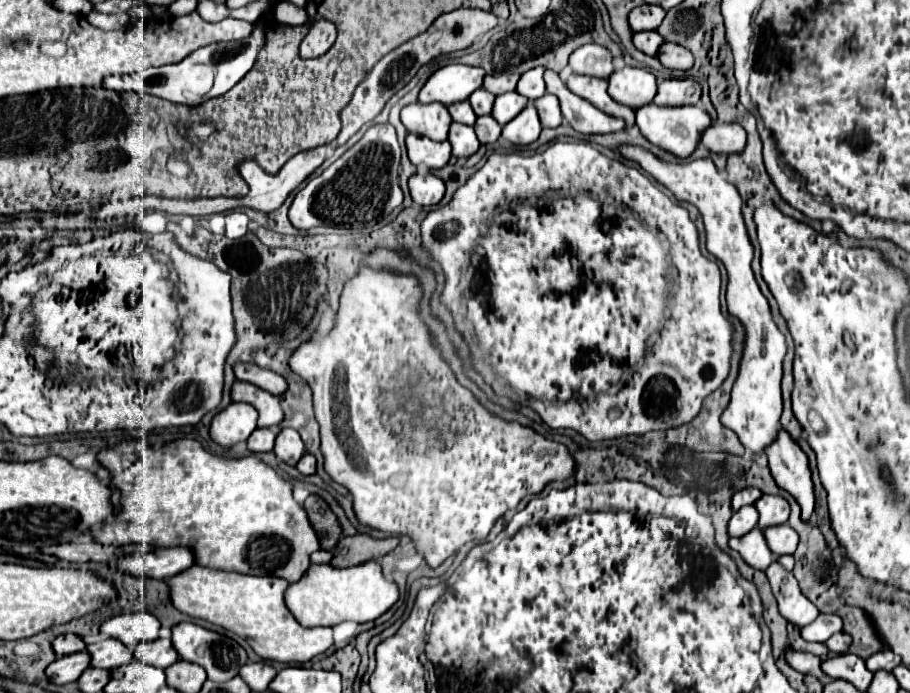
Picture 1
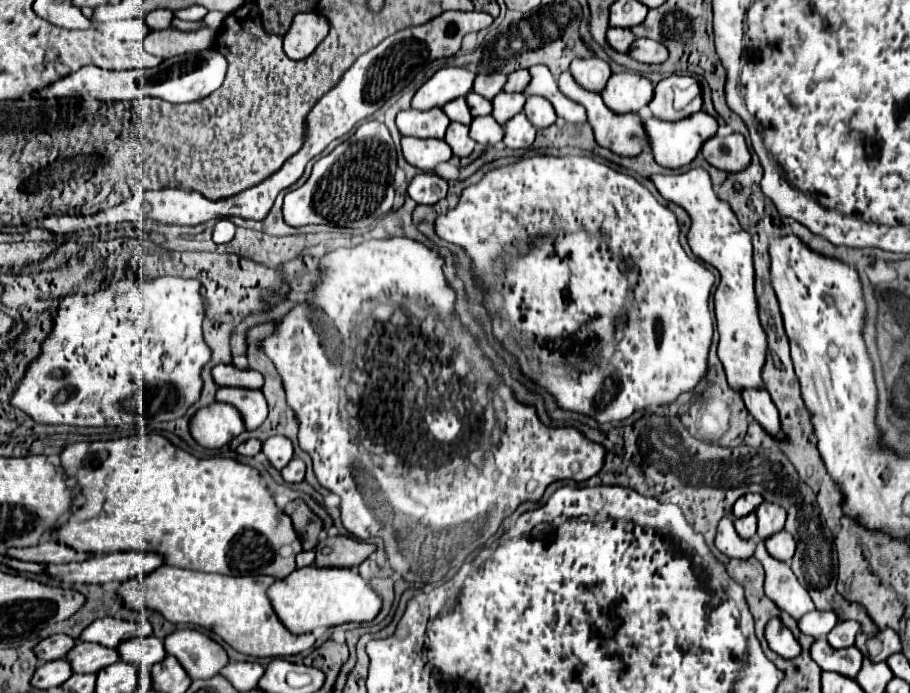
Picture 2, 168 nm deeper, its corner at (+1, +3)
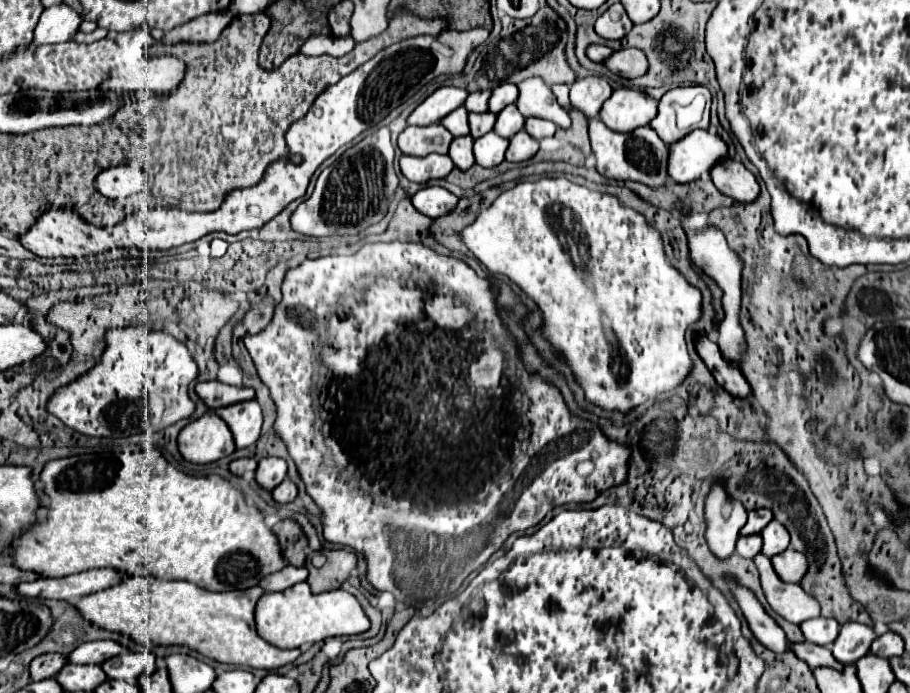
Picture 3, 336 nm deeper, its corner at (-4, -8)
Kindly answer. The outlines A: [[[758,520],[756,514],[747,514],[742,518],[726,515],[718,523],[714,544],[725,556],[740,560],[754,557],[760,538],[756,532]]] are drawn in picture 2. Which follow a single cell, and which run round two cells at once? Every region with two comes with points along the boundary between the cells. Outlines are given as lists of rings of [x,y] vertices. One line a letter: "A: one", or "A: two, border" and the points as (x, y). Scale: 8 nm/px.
A: two, border (732, 516), (731, 520), (734, 529), (741, 537), (748, 538), (755, 535)

